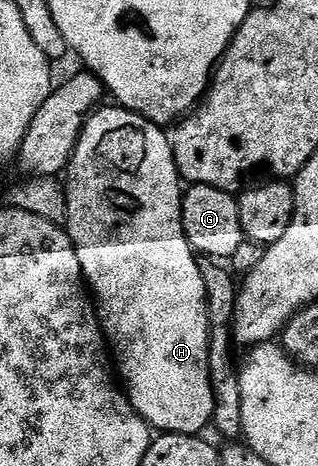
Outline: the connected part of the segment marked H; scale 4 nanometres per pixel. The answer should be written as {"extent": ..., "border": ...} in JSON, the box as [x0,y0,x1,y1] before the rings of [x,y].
{"extent":[63,106,213,435],"border":[[[102,106],[89,116],[85,128],[73,150],[73,156],[63,175],[65,200],[67,201],[67,217],[63,224],[69,232],[71,241],[77,250],[81,274],[95,300],[97,318],[101,321],[101,329],[105,332],[112,358],[115,360],[115,371],[123,384],[131,405],[135,408],[150,428],[157,433],[170,435],[201,435],[204,427],[213,422],[213,386],[209,376],[209,298],[203,285],[203,273],[198,256],[193,246],[187,241],[183,221],[181,220],[181,201],[183,198],[183,180],[177,172],[177,162],[173,156],[173,145],[170,136],[162,128],[142,115],[126,111],[120,106]]]}

